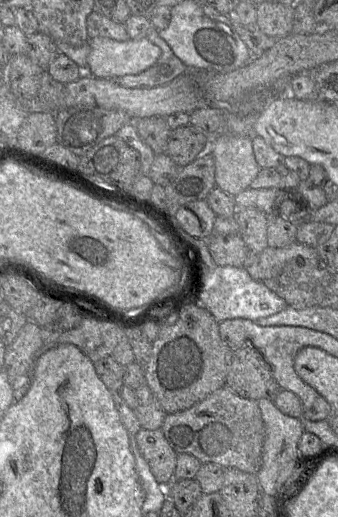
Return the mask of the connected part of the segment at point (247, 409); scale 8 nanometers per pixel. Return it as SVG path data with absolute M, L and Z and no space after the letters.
M225 386L189 409L167 414L161 429L177 454L190 454L202 464L214 463L223 468L233 467L254 475L260 469L265 428L257 401L242 398Z

